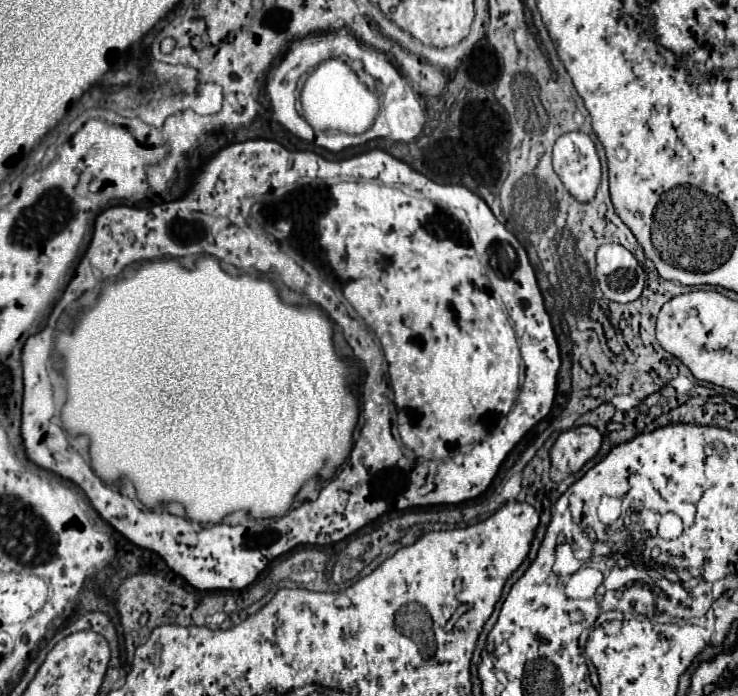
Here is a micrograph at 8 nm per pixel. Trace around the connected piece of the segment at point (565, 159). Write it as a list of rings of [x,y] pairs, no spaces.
[[[562,134],[554,144],[552,166],[564,188],[578,202],[590,202],[594,198],[600,184],[600,160],[588,134]]]

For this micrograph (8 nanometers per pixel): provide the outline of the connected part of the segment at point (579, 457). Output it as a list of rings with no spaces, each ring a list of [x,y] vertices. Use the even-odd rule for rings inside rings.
[[[576,426],[562,432],[550,448],[552,466],[564,474],[576,474],[602,446],[602,434],[594,426]]]

